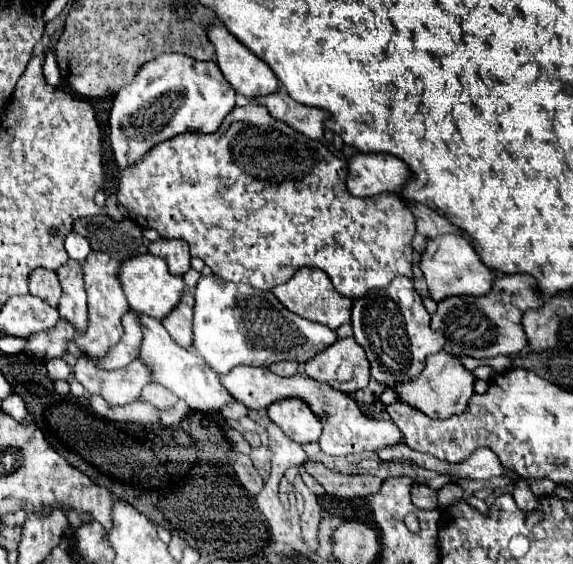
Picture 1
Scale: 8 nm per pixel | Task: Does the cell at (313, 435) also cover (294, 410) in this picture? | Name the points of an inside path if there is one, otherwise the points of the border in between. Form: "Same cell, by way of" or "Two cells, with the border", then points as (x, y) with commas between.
Same cell, by way of (301, 426)

